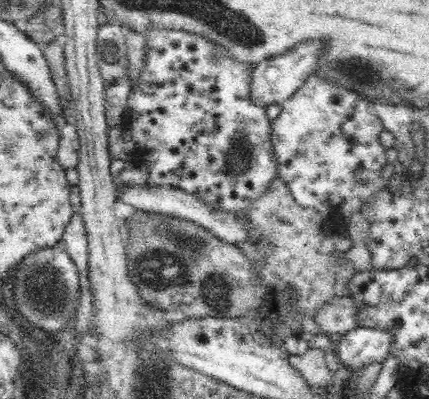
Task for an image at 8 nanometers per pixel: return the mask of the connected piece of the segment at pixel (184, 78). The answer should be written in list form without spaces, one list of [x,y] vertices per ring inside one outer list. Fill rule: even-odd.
[[[152,31],[152,34],[148,34],[148,63],[146,63],[146,67],[144,67],[144,71],[142,71],[142,79],[140,79],[140,83],[138,83],[138,87],[134,89],[134,93],[129,94],[128,107],[127,111],[127,118],[132,120],[134,129],[135,129],[135,139],[138,143],[138,146],[140,147],[140,150],[137,154],[137,161],[141,161],[141,163],[145,164],[150,168],[150,175],[149,179],[152,180],[155,184],[166,184],[166,185],[178,185],[178,187],[182,187],[183,189],[186,189],[189,193],[196,193],[197,195],[200,195],[201,197],[204,197],[207,201],[210,201],[213,205],[216,205],[217,207],[222,207],[226,210],[232,210],[235,212],[238,212],[240,215],[246,215],[243,213],[244,207],[248,207],[248,203],[254,199],[254,197],[257,197],[257,195],[260,195],[260,191],[264,191],[265,183],[274,175],[276,175],[277,169],[276,169],[276,159],[274,156],[274,149],[271,143],[271,137],[270,132],[272,129],[270,129],[270,122],[266,116],[266,112],[262,107],[258,107],[257,105],[254,105],[252,102],[249,101],[249,87],[248,82],[249,78],[247,76],[244,76],[244,64],[236,62],[232,58],[228,58],[224,55],[223,50],[220,47],[216,47],[213,45],[210,45],[207,41],[204,41],[203,39],[197,38],[196,36],[190,36],[185,34],[183,31]]]

